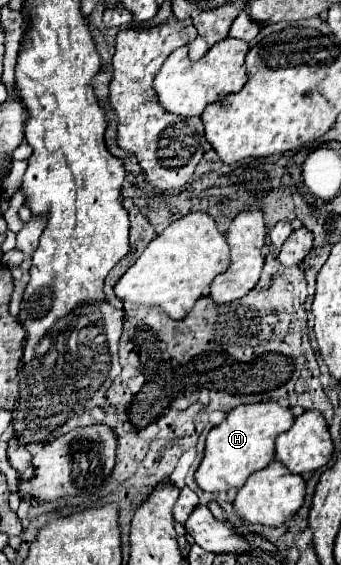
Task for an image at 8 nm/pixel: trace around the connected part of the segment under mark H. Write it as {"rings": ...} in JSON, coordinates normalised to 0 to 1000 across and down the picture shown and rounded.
{"rings":[[[806,710],[701,717],[666,731],[654,749],[607,766],[595,812],[572,834],[572,851],[601,873],[654,873],[707,865],[736,837],[777,830],[806,812],[806,773],[859,752],[859,735],[842,720]]]}

